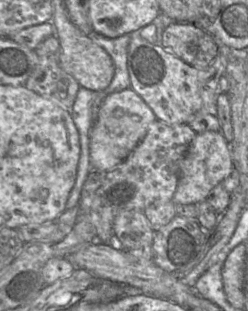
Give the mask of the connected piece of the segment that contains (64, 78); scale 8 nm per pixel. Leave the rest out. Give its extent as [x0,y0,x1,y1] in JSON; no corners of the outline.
[24,35,80,113]

